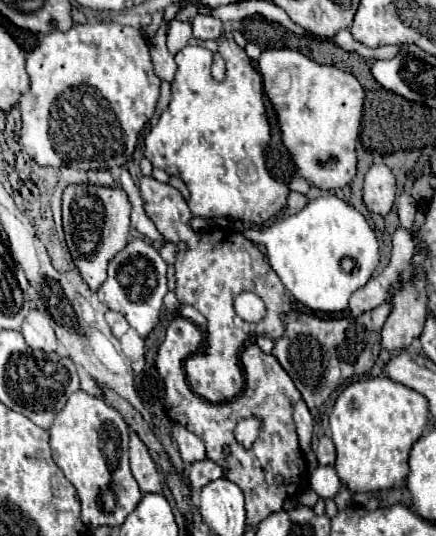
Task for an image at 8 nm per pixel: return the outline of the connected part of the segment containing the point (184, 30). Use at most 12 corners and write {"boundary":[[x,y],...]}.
{"boundary":[[171,21],[167,49],[175,55],[191,39],[191,23]]}

